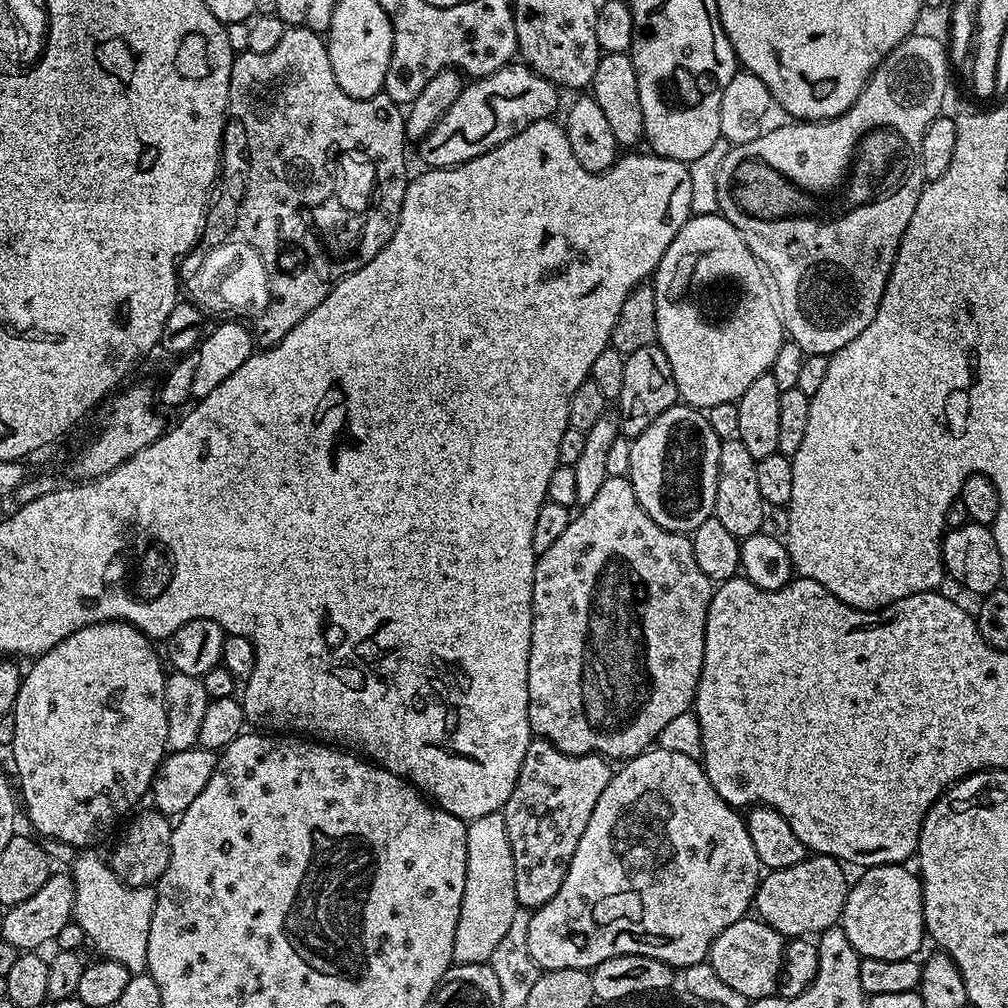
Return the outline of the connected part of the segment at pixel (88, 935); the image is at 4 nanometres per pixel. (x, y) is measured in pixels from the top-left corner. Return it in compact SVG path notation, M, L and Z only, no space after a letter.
M95 847L81 848L70 865L74 882L74 922L82 926L84 939L97 948L105 960L122 962L126 970L140 974L148 966L150 918L154 914L156 893L151 887L128 888L112 873L109 861L96 853Z

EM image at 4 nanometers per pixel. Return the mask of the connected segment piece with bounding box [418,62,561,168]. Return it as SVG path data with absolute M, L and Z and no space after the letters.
M513 62L507 68L498 69L494 74L473 79L458 94L458 102L454 102L454 106L450 106L450 110L446 110L446 114L442 114L440 121L432 127L430 134L419 141L420 156L428 168L454 168L457 164L478 158L494 150L514 134L526 130L526 126L555 117L556 107L560 104L559 94L561 95L557 85L539 76L533 68L523 62Z

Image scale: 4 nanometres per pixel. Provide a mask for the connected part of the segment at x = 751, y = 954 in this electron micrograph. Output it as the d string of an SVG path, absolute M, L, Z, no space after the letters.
M745 918L734 922L734 926L726 926L726 930L722 930L722 934L718 934L718 938L708 952L707 963L712 964L714 970L718 973L718 978L722 978L722 982L727 982L735 992L742 994L745 1001L760 1000L763 996L773 995L777 991L780 982L780 971L783 966L785 945L785 937L781 936L779 932L775 932L763 920Z

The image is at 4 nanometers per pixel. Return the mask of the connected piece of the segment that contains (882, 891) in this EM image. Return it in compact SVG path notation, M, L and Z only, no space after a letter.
M883 864L865 868L849 887L844 903L842 927L850 946L862 958L911 960L926 944L924 903L919 875L904 864Z

